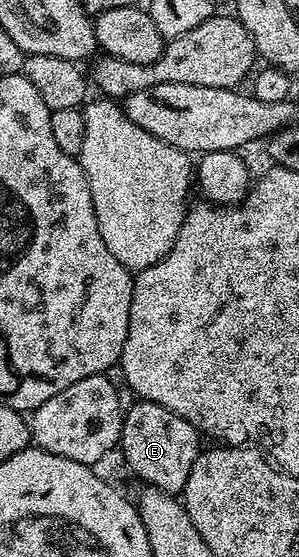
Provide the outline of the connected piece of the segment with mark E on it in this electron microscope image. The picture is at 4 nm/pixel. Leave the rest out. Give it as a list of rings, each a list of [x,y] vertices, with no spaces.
[[[134,401],[134,406],[124,411],[125,419],[121,425],[119,454],[125,457],[129,470],[147,486],[154,486],[174,496],[180,495],[187,484],[187,476],[191,476],[191,468],[195,464],[202,449],[202,435],[183,416],[175,416],[163,404]]]

